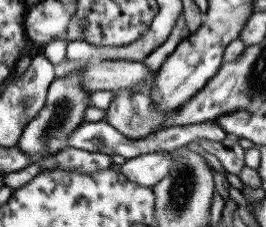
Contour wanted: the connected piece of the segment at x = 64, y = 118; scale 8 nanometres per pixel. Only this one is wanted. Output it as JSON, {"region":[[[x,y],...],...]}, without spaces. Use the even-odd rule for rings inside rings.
{"region":[[[71,72],[65,78],[54,78],[46,90],[43,106],[25,124],[25,128],[22,128],[16,142],[19,151],[29,155],[31,163],[40,163],[45,157],[51,157],[65,148],[67,135],[83,121],[85,109],[89,107],[89,93],[89,90],[81,88],[81,72]]]}

